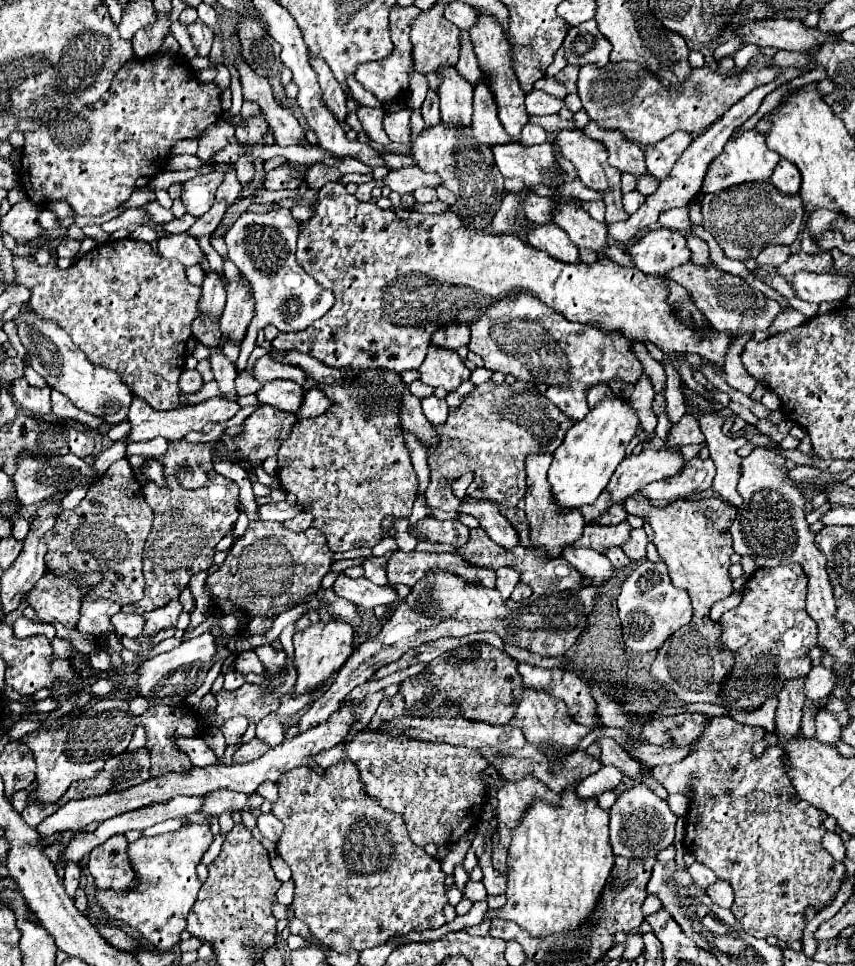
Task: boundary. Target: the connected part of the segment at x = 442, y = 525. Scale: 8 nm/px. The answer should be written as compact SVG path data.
M433 516L421 518L411 526L417 538L425 538L432 543L445 543L451 546L463 546L469 538L469 528L457 520L437 520Z

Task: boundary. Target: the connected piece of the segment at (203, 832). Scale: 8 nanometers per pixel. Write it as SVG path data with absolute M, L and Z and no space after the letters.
M187 826L177 832L167 832L153 838L139 838L129 844L127 856L135 872L135 884L129 890L95 890L95 900L101 910L115 920L139 930L157 950L171 950L187 926L187 914L197 900L201 882L197 880L197 864L203 852L213 842L209 826Z

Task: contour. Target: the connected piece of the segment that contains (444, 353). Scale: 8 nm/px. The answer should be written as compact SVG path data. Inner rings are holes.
M429 346L425 362L419 366L421 382L433 388L445 388L447 392L457 390L463 380L469 380L471 370L463 364L457 352Z

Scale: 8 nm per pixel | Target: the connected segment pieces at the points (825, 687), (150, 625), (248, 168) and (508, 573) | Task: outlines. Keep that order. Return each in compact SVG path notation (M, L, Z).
M813 666L811 672L805 678L805 696L809 702L815 704L815 714L823 708L821 700L831 692L835 684L835 676L829 668L823 666Z
M173 600L173 602L169 602L163 608L157 608L157 610L151 610L147 614L143 614L143 618L145 618L145 630L141 632L141 636L149 638L149 636L155 636L159 630L175 628L181 610L183 608L181 608L179 600Z
M241 156L235 162L235 170L237 170L237 178L241 182L241 186L247 186L253 180L255 174L255 166L253 166L253 158L251 156Z
M505 566L505 568L497 570L497 586L495 588L501 592L501 598L509 598L513 588L517 586L517 582L519 582L519 574L513 568Z

